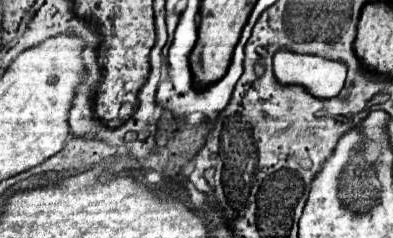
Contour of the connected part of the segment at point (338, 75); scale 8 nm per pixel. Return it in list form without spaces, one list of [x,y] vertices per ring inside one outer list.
[[[278,50],[274,54],[274,76],[282,84],[302,84],[318,98],[332,98],[344,86],[346,64],[324,56]]]

